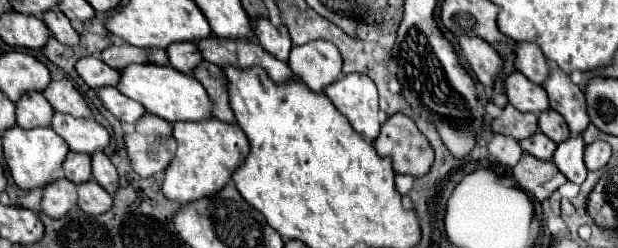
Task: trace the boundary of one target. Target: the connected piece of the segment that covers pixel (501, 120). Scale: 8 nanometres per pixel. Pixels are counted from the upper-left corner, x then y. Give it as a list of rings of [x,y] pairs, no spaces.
[[[510,104],[504,108],[502,116],[498,116],[492,122],[492,130],[498,134],[506,134],[512,136],[516,140],[524,140],[530,138],[538,132],[538,116],[534,114],[524,114],[516,108],[512,108]]]

